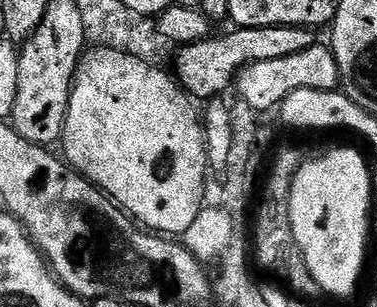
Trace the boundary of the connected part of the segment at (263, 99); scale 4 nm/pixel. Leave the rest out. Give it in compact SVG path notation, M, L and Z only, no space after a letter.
M315 43L307 51L299 51L299 55L287 55L287 59L267 59L267 63L255 63L247 65L237 74L235 82L235 93L238 93L240 100L256 111L258 114L273 109L277 104L288 102L289 96L296 89L318 89L321 93L328 93L336 90L339 85L339 67L333 58L332 48L321 46Z

